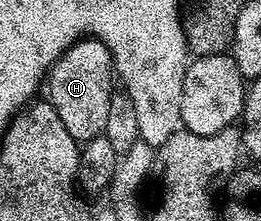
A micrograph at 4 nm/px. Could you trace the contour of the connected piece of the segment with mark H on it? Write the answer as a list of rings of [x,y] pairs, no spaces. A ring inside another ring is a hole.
[[[82,40],[76,42],[71,49],[63,52],[59,60],[47,75],[47,101],[59,112],[59,120],[63,120],[67,132],[78,142],[90,142],[95,136],[104,134],[107,124],[107,112],[111,112],[111,104],[115,97],[115,71],[113,53],[101,42]]]

